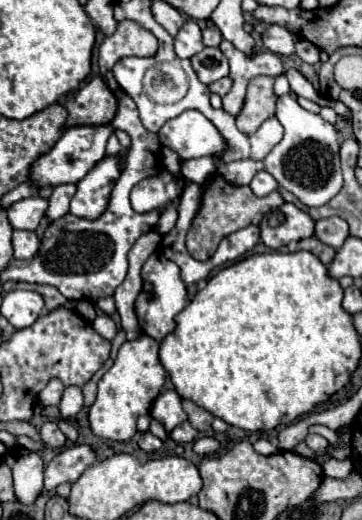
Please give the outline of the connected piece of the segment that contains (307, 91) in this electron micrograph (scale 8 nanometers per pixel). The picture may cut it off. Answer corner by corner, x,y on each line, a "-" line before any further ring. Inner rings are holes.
288,69
286,73
284,73
286,77
288,77
288,83
290,83
290,89
296,93
296,95
300,95
300,97
306,97
310,101
314,101
314,103
318,103
319,106
334,106
336,103
335,100
325,98
320,95
314,87
312,87
312,83
298,71
298,69

